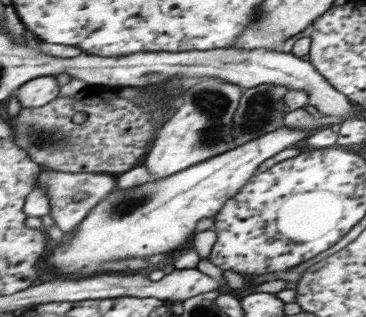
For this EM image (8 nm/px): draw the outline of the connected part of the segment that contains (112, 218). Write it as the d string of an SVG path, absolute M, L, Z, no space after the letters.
M278 126L274 131L234 146L228 152L168 175L164 179L150 179L137 187L124 191L112 190L95 207L63 242L52 248L46 264L58 274L94 275L108 271L100 263L124 258L141 257L164 253L180 247L194 231L194 225L202 217L214 217L220 205L232 197L246 183L256 167L268 157L306 139L315 130L312 128L288 128Z

